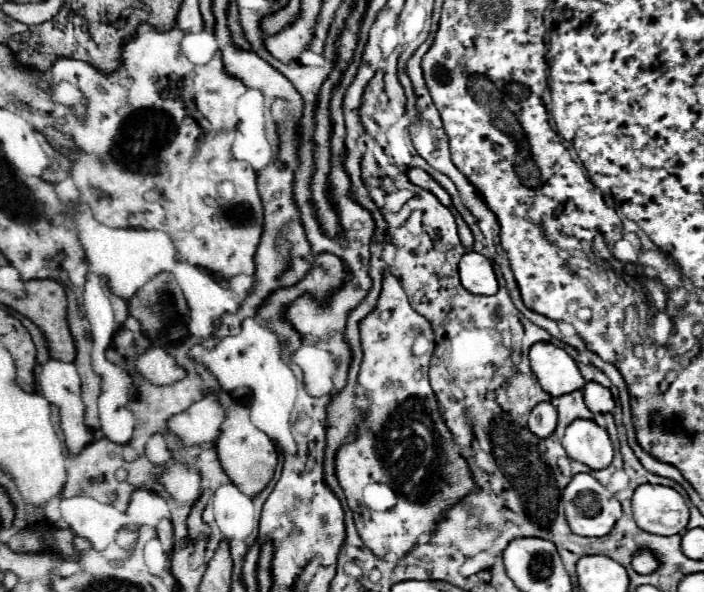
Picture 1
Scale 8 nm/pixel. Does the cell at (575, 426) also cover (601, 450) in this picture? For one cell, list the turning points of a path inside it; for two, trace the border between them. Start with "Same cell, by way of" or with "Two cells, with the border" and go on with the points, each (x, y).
Same cell, by way of (595, 432)

